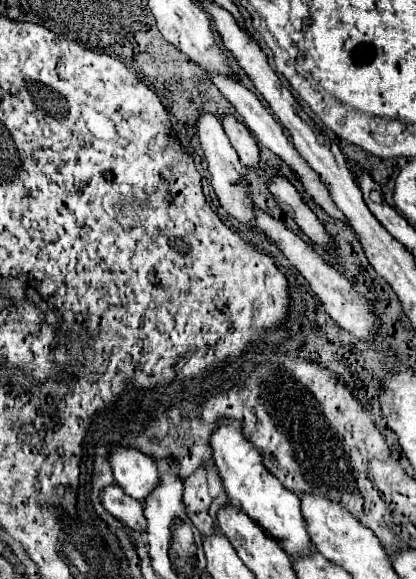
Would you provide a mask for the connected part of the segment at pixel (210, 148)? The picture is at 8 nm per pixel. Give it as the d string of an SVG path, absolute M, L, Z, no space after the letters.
M202 112L198 114L198 120L196 120L196 132L198 132L198 138L200 138L200 146L202 146L202 152L206 156L206 162L208 162L208 170L210 170L210 176L212 176L212 188L214 192L218 194L218 200L220 204L224 206L226 212L230 212L238 222L242 224L250 224L252 220L252 198L246 194L246 190L240 190L244 184L242 184L242 164L238 160L238 154L236 150L232 148L232 144L228 142L228 138L224 136L224 130L222 130L222 124L220 120L212 114L212 112Z

